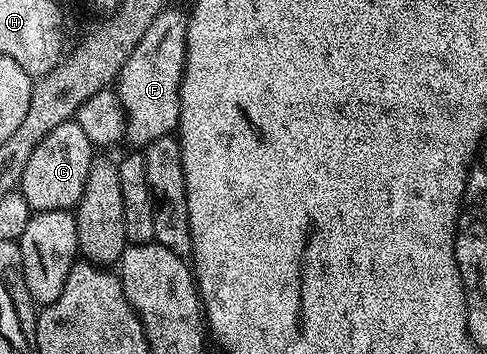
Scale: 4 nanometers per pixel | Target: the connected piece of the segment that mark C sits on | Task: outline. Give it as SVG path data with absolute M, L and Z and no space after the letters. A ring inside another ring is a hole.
M75 121L58 125L58 129L50 132L40 142L38 149L30 153L30 161L26 161L18 189L26 197L33 212L75 208L82 197L82 189L86 187L86 173L90 173L93 158L94 145Z

